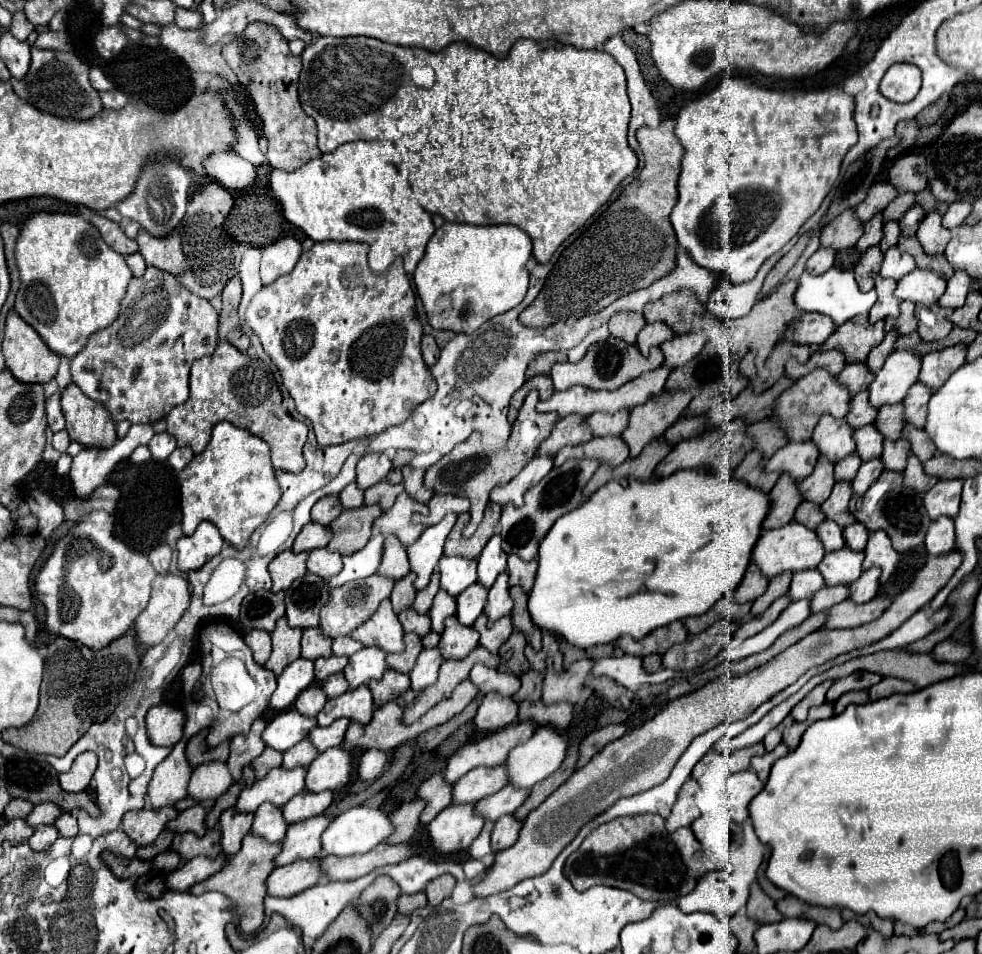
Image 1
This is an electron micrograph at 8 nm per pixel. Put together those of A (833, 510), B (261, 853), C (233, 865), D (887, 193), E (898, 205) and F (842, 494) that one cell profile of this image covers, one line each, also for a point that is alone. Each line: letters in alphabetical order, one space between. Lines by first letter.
A F
B C
D
E

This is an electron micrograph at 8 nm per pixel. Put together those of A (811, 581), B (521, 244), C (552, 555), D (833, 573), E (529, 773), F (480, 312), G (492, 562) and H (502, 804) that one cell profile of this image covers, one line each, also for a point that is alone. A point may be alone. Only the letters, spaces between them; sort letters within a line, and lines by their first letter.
A
B F
C
D
E
G
H

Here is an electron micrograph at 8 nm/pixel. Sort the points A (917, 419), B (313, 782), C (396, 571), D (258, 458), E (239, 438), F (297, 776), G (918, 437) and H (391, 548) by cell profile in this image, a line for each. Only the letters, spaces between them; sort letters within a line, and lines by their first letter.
A
B
C H
D E
F
G

